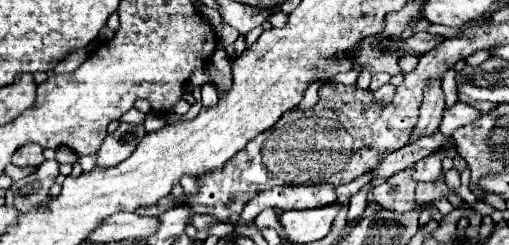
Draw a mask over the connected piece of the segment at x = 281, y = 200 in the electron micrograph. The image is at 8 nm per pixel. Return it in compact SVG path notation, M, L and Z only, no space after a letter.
M332 184L318 186L280 186L266 192L260 192L256 198L246 204L236 226L252 222L264 208L282 208L282 210L306 210L322 208L336 202L336 192Z

